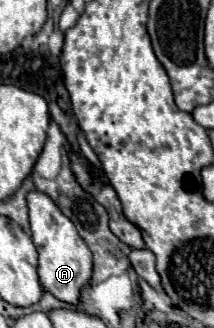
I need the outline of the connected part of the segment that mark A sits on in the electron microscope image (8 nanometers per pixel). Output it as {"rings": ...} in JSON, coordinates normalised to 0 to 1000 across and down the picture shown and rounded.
{"rings":[[[140,582],[131,613],[131,668],[150,735],[178,765],[178,845],[206,881],[224,881],[280,918],[364,930],[374,881],[411,863],[430,838],[430,765],[364,716],[346,680],[262,631],[262,619],[196,582]]]}

